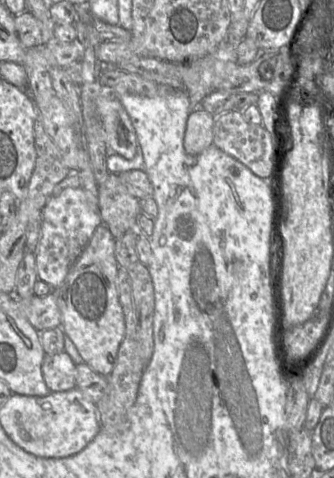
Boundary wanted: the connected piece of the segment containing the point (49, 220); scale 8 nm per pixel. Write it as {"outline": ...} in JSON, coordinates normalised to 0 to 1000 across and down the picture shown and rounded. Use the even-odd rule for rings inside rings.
{"outline":[[[243,391],[198,393],[177,408],[156,408],[126,439],[123,494],[105,525],[114,586],[162,605],[177,603],[302,469],[308,467],[296,441],[269,433],[257,404]]]}

